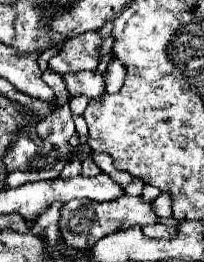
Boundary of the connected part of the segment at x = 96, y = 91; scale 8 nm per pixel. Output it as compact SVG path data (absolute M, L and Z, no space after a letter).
M96 71L70 73L70 75L64 75L64 81L66 81L66 87L72 97L86 95L90 101L94 101L106 93L104 91L104 77Z

